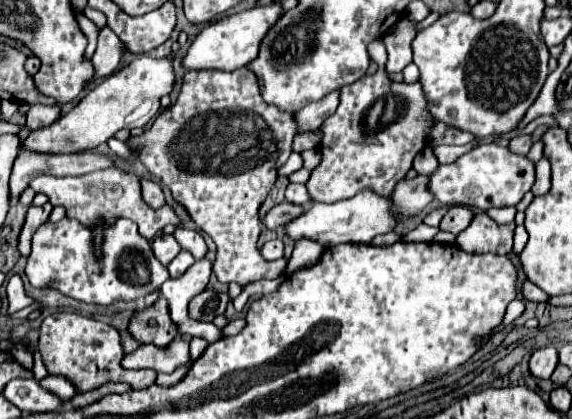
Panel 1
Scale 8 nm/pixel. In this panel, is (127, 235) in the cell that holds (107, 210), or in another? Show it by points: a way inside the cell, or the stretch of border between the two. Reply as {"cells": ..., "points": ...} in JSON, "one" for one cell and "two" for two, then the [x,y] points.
{"cells":"two","points":[[105,228],[110,227],[116,220],[116,217],[128,218],[138,226],[141,236],[144,236],[148,241],[152,241]]}

